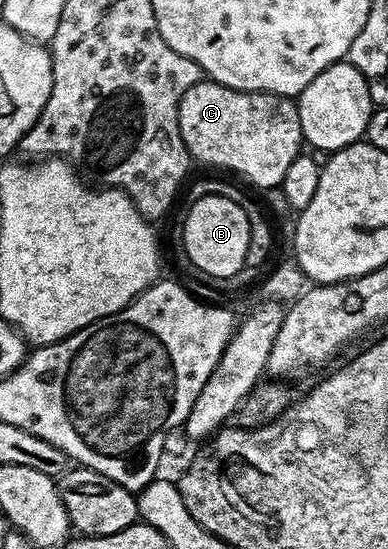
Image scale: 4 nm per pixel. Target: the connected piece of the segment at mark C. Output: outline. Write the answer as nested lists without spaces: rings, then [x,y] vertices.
[[[202,79],[179,103],[179,131],[190,158],[221,169],[234,169],[261,189],[280,186],[287,167],[303,149],[296,100],[274,93],[248,93]]]

